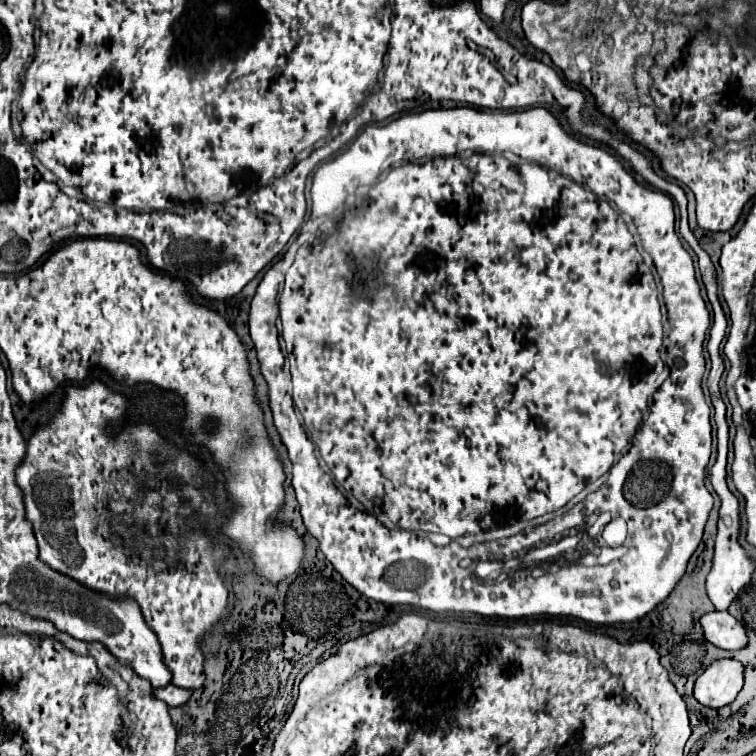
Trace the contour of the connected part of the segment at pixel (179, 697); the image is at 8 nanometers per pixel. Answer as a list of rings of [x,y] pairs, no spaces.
[[[168,684],[166,688],[156,688],[154,696],[164,700],[168,706],[182,706],[182,704],[186,704],[190,700],[192,690],[184,690],[184,688],[178,688],[174,684]]]

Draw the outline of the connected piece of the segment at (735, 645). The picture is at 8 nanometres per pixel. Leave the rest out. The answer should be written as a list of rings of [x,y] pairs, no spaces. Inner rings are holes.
[[[708,612],[700,618],[700,622],[706,640],[722,650],[740,650],[748,644],[744,624],[728,612]]]

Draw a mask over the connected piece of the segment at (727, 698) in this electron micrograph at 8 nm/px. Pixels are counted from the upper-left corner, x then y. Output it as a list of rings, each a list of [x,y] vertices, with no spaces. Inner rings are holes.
[[[736,660],[712,662],[696,680],[694,698],[708,708],[722,708],[734,702],[742,690],[744,666]]]

